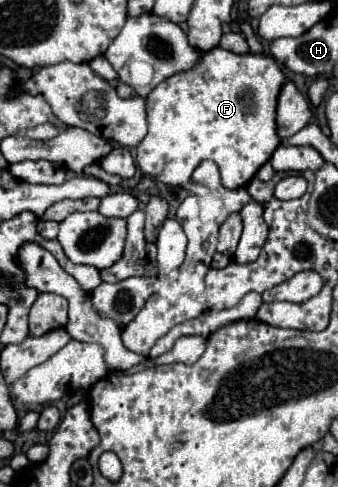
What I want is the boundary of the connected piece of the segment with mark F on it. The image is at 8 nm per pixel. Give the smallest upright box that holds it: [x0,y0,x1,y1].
[137,46,287,192]

